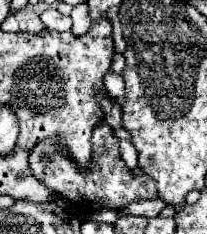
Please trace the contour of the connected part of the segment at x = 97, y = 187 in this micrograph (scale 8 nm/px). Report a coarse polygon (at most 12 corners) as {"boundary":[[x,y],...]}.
{"boundary":[[93,130],[91,168],[35,144],[29,168],[81,208],[121,210],[155,200],[155,182],[131,174],[119,138]]}

